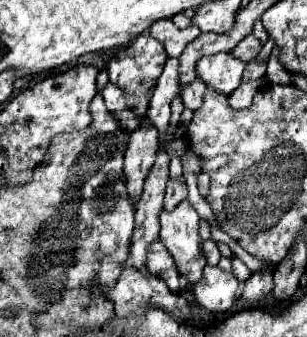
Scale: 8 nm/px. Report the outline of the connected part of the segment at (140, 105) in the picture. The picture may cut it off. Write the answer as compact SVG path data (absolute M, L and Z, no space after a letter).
M147 31L143 35L139 35L139 39L133 39L127 47L117 51L109 59L109 63L107 63L109 81L119 85L125 91L127 103L131 103L131 109L135 109L137 115L145 115L147 113L149 93L157 85L157 79L159 79L159 75L161 75L161 71L165 67L165 61L167 61L167 51L165 51L163 43L153 39Z

